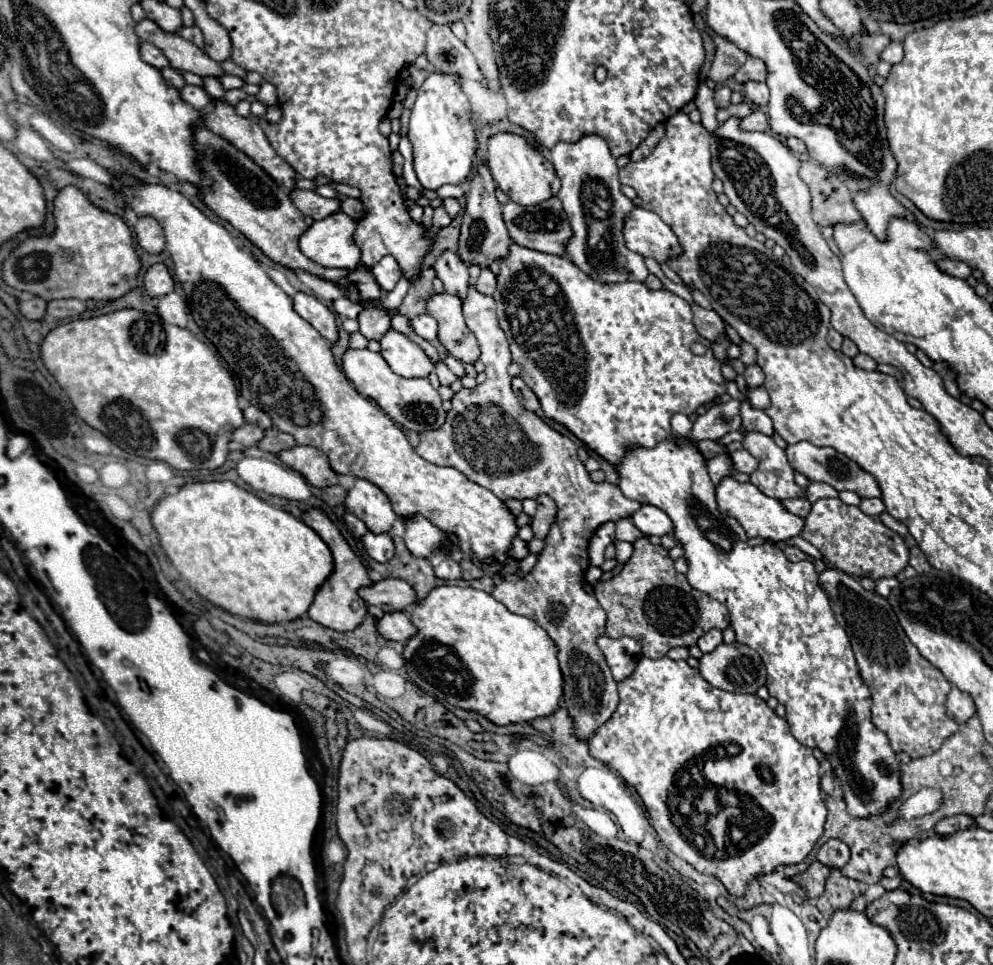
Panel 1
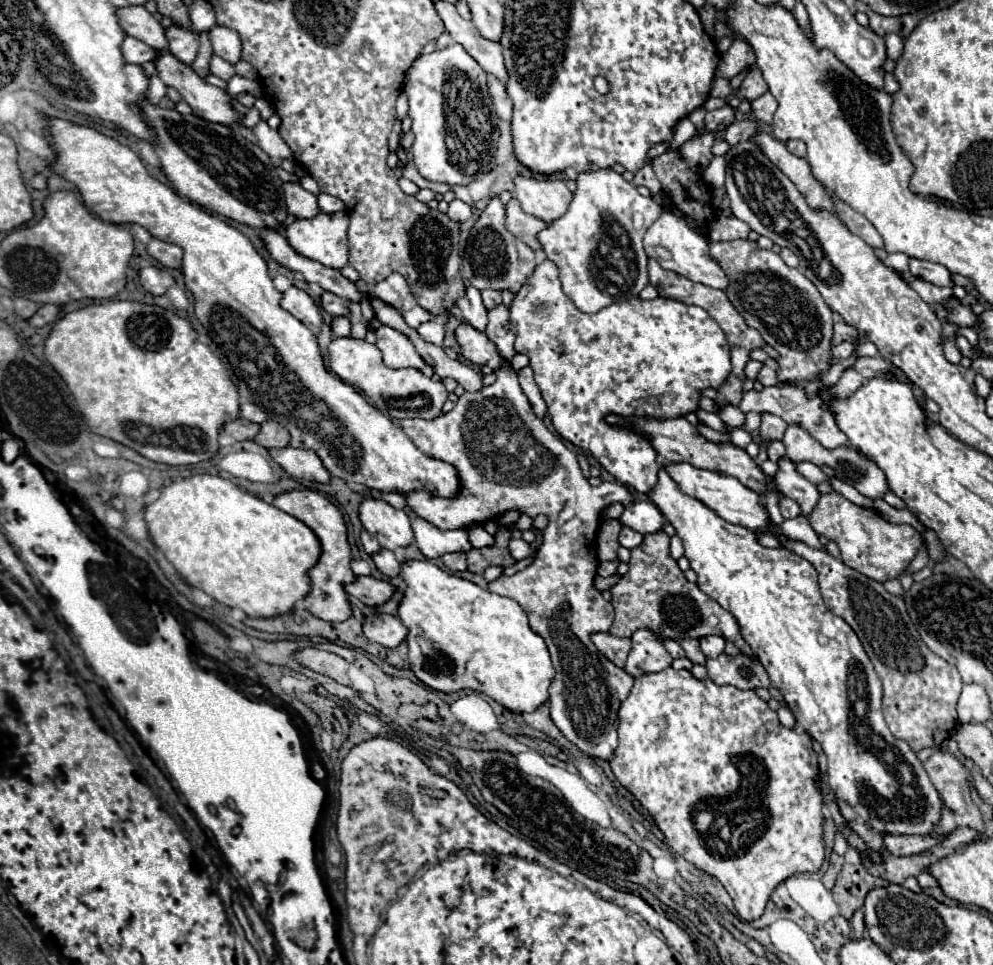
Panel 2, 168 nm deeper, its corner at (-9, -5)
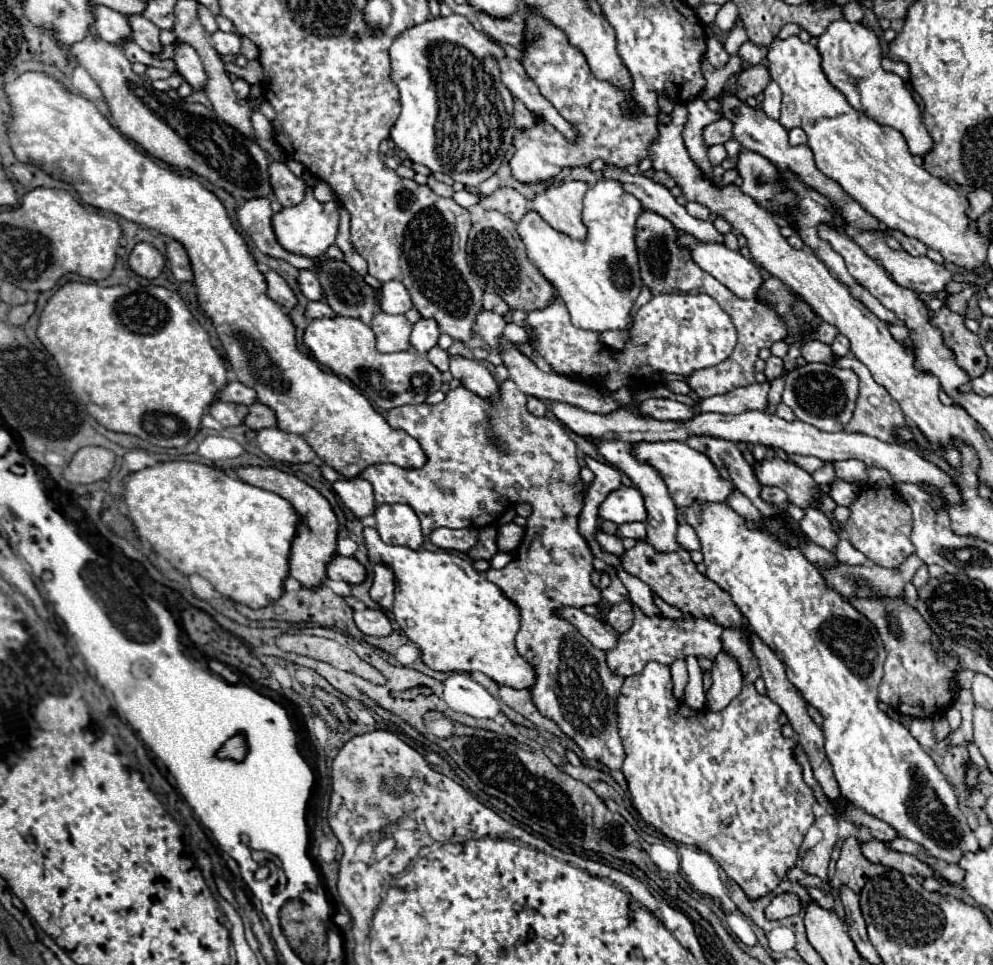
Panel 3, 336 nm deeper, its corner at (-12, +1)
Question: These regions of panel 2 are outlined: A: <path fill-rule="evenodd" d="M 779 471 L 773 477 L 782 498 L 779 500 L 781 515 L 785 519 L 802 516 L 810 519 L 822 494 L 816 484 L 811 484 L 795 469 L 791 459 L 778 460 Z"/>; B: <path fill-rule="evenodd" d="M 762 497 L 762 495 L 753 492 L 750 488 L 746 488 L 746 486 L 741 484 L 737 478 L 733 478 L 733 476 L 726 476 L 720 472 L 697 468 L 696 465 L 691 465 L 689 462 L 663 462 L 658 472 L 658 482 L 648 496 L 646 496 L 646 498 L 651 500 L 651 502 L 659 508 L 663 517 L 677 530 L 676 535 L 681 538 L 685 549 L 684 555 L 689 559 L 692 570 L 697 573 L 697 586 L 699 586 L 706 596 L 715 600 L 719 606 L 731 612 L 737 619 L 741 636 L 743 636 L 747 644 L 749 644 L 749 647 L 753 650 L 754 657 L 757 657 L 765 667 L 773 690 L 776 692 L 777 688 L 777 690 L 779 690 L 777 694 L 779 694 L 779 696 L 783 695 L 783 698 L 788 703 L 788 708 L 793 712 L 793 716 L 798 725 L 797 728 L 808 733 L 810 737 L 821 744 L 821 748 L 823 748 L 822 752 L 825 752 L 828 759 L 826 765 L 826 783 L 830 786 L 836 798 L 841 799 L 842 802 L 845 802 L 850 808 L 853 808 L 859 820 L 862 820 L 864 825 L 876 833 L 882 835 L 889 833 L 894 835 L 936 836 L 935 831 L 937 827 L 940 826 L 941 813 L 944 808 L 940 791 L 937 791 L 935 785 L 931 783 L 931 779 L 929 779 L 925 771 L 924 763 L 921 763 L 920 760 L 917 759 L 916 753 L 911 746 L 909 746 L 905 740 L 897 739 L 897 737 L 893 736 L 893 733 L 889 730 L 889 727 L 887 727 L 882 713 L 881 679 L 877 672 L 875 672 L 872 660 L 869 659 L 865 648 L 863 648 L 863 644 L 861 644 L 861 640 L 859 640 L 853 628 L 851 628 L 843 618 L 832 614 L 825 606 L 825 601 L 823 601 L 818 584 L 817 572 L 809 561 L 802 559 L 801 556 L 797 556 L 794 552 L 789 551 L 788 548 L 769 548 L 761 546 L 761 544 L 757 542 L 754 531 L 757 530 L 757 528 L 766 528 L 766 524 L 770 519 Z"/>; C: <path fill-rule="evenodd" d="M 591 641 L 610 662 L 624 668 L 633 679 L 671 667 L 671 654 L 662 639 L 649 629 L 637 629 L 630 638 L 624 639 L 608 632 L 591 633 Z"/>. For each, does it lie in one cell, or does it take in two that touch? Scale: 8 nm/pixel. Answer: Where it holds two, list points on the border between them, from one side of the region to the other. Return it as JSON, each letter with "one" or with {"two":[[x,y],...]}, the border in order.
{"A":{"two":[[782,497],[790,497],[800,508],[800,515]]},"B":{"two":[[661,465],[685,494],[698,499],[723,519],[744,525],[753,531]]},"C":{"two":[[630,638],[628,653],[624,667]]}}

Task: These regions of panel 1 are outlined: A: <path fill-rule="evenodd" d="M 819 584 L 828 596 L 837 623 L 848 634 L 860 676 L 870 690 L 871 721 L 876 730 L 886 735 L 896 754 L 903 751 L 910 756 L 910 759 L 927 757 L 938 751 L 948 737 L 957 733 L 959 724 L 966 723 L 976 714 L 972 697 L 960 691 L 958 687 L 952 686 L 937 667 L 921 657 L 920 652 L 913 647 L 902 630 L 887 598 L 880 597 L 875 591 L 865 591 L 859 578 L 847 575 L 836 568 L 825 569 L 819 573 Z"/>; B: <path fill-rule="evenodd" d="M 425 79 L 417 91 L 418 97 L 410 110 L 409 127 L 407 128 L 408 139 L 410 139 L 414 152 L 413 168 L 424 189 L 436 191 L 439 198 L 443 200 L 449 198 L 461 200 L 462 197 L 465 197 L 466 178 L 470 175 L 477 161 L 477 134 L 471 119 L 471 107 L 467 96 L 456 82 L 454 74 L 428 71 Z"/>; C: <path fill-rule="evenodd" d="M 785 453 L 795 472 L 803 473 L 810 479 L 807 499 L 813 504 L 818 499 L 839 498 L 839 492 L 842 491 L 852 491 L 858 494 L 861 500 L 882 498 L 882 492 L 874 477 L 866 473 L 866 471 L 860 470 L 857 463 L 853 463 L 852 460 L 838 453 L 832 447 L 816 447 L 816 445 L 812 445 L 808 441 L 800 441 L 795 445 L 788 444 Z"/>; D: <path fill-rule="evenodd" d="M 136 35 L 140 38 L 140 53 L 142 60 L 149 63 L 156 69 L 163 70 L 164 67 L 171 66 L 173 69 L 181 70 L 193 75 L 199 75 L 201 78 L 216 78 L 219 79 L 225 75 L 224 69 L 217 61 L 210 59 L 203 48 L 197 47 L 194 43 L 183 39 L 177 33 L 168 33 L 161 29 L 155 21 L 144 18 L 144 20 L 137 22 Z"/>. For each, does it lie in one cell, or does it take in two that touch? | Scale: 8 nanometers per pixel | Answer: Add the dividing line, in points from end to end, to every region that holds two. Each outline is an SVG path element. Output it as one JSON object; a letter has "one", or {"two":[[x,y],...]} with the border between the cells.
{"A":{"two":[[953,686],[946,695],[944,708],[945,713],[959,723]]},"B":{"two":[[463,185],[461,183],[443,185],[436,191]]},"C":{"two":[[811,482],[826,482],[839,491]]},"D":{"two":[[141,41],[151,42],[157,46],[163,52],[170,65]]}}

